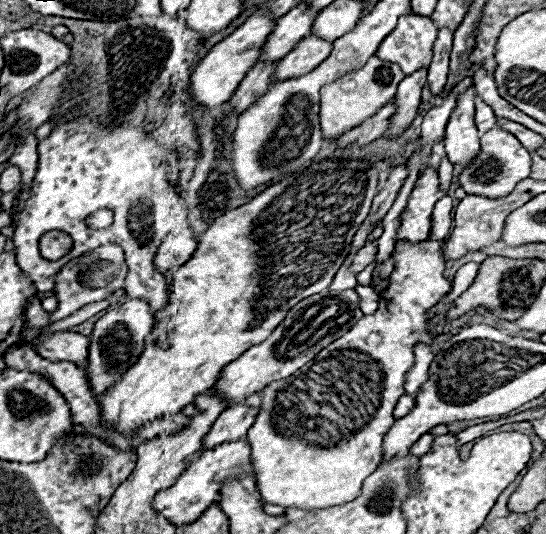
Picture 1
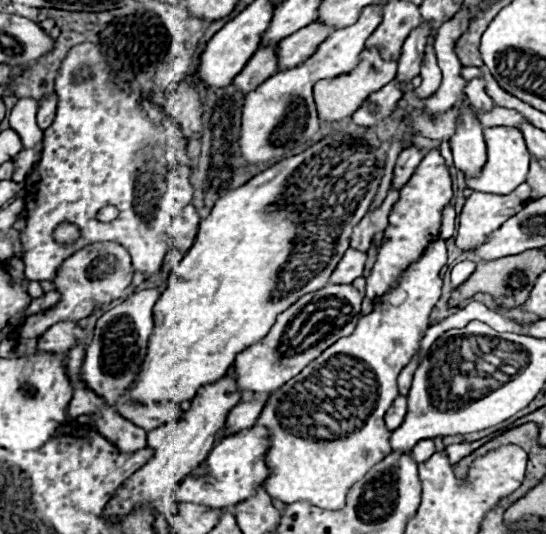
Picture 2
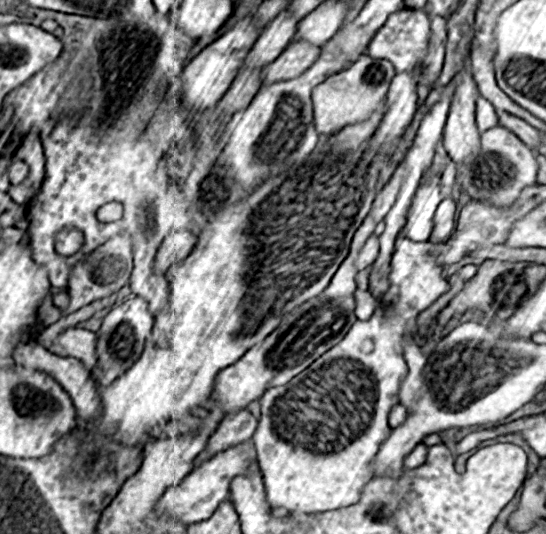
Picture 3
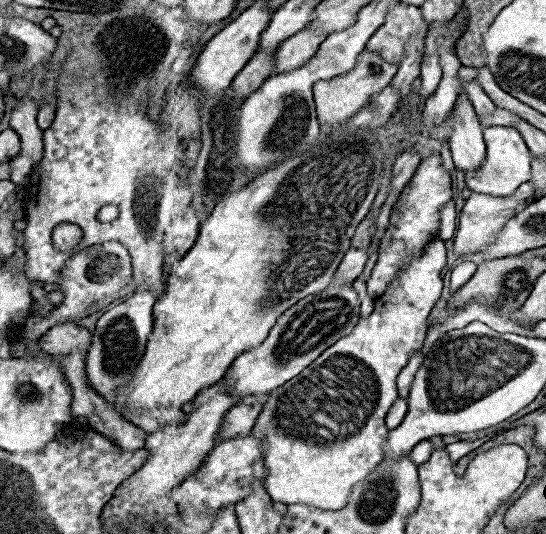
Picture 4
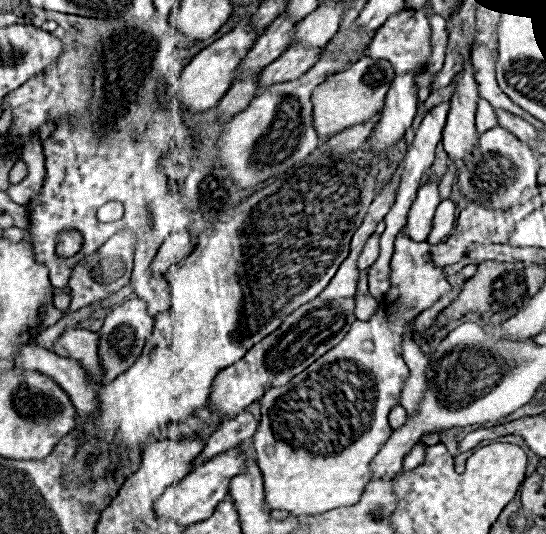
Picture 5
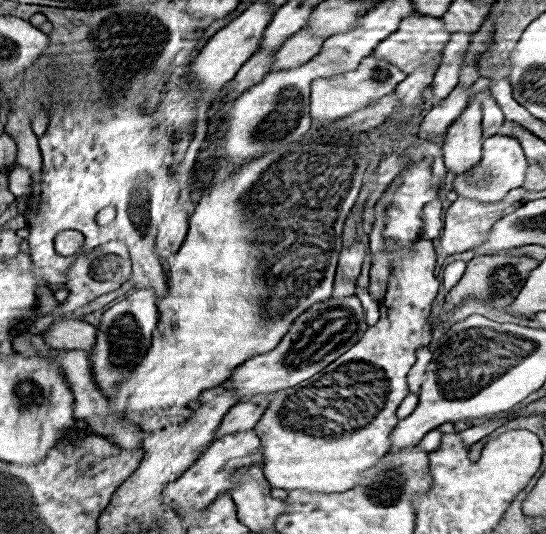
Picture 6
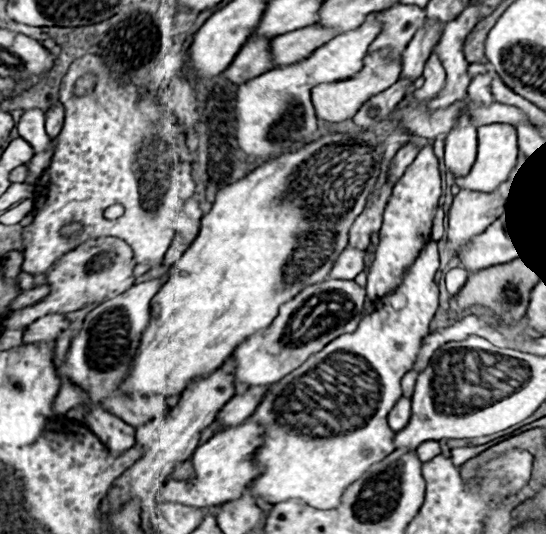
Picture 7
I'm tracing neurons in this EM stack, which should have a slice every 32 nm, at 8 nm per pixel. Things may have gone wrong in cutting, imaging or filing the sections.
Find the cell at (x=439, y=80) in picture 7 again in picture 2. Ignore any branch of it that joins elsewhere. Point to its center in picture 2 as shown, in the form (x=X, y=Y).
(x=432, y=77)

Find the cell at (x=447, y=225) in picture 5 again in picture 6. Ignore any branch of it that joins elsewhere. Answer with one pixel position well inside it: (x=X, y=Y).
(x=433, y=224)

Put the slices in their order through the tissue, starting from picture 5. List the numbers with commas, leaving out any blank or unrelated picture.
5, 3, 1, 6, 4, 2, 7

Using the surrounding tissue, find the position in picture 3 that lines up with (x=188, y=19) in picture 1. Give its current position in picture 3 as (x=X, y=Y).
(x=180, y=17)

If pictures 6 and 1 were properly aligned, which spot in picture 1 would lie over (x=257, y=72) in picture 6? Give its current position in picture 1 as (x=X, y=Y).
(x=262, y=81)

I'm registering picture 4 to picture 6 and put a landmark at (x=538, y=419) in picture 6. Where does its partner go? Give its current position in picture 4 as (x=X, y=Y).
(x=526, y=433)

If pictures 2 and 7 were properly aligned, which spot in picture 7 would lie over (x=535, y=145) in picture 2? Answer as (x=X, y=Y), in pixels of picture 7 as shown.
(x=526, y=142)

